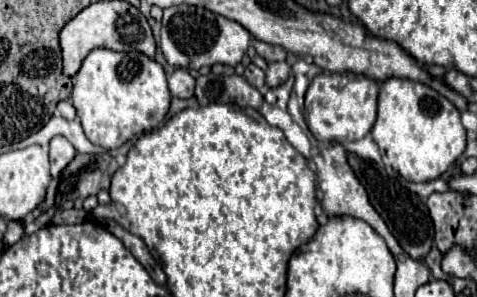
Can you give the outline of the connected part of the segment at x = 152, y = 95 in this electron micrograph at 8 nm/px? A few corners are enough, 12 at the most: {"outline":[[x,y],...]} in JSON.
{"outline":[[97,48],[73,76],[85,136],[105,150],[157,128],[167,78],[141,52]]}

